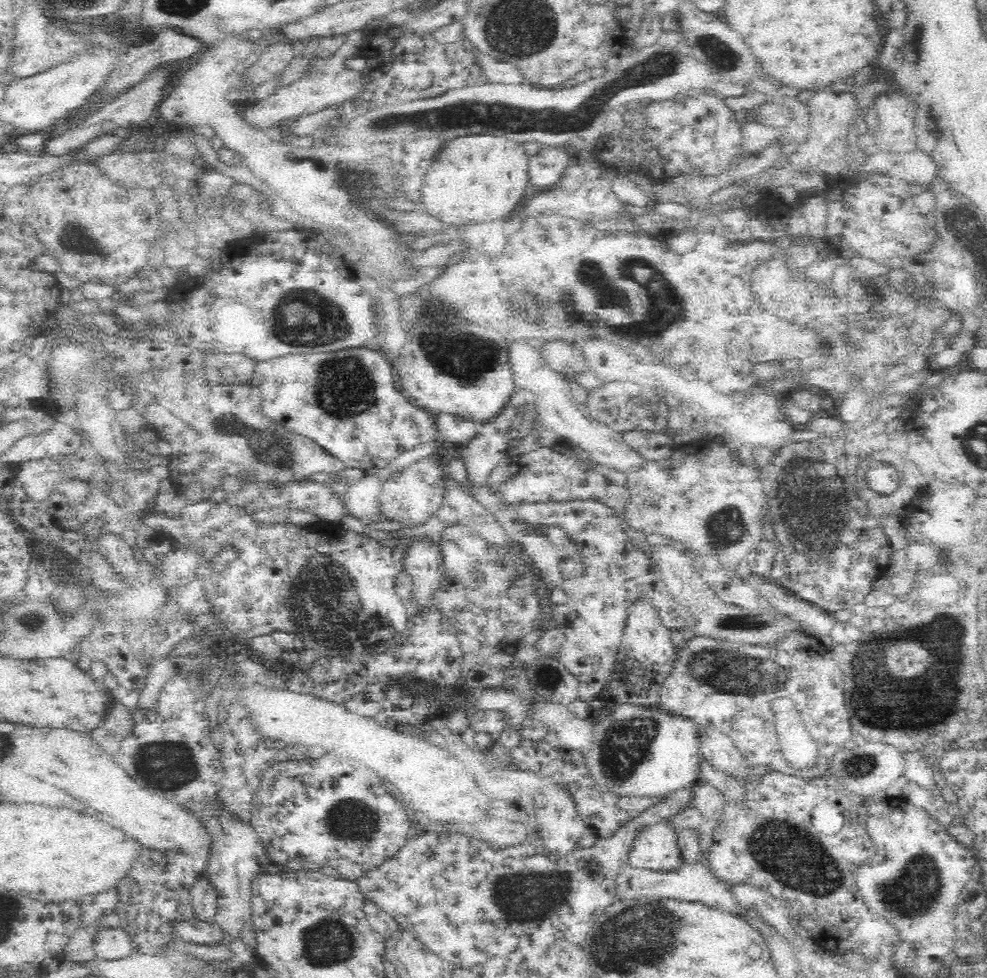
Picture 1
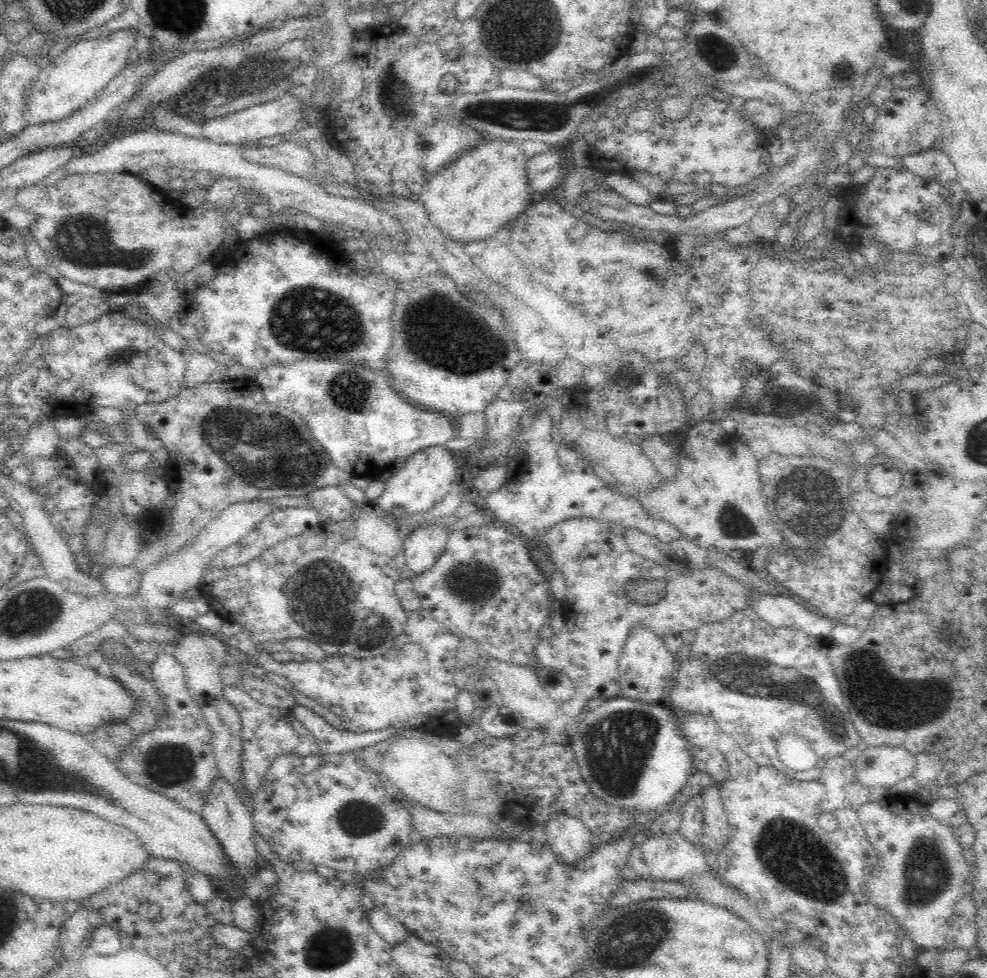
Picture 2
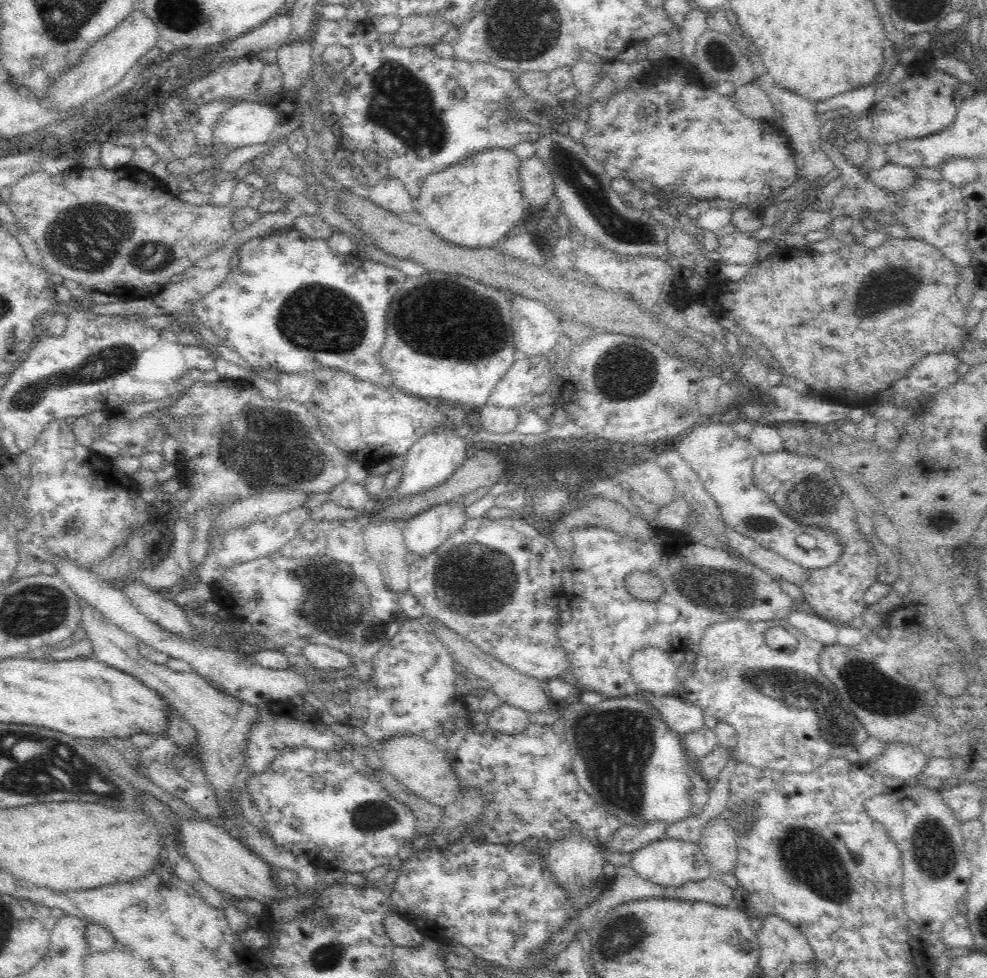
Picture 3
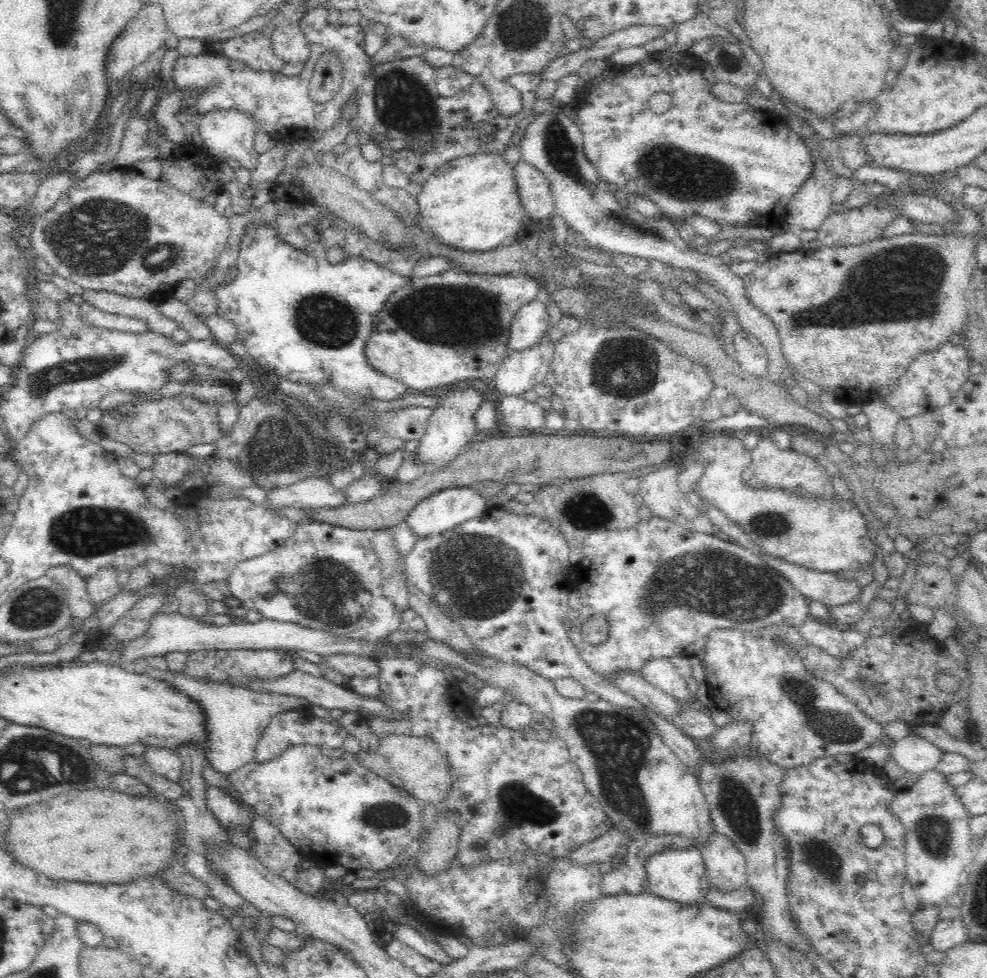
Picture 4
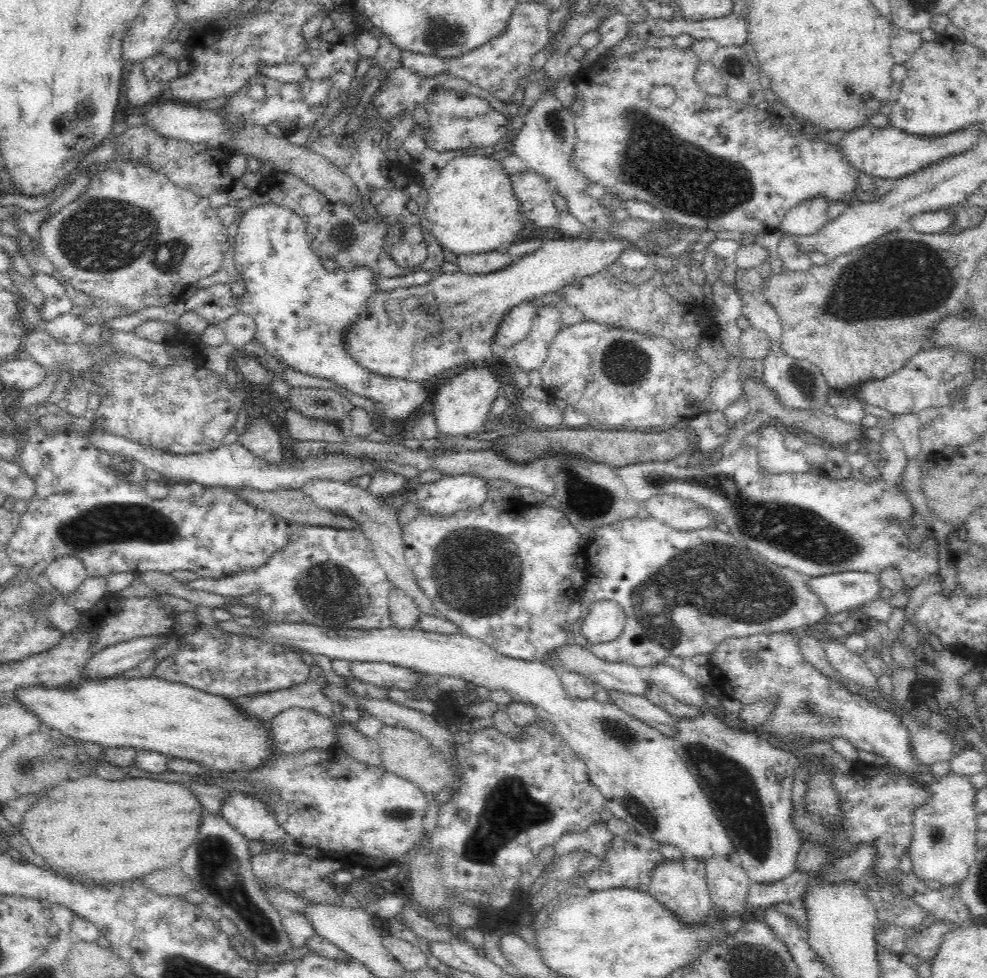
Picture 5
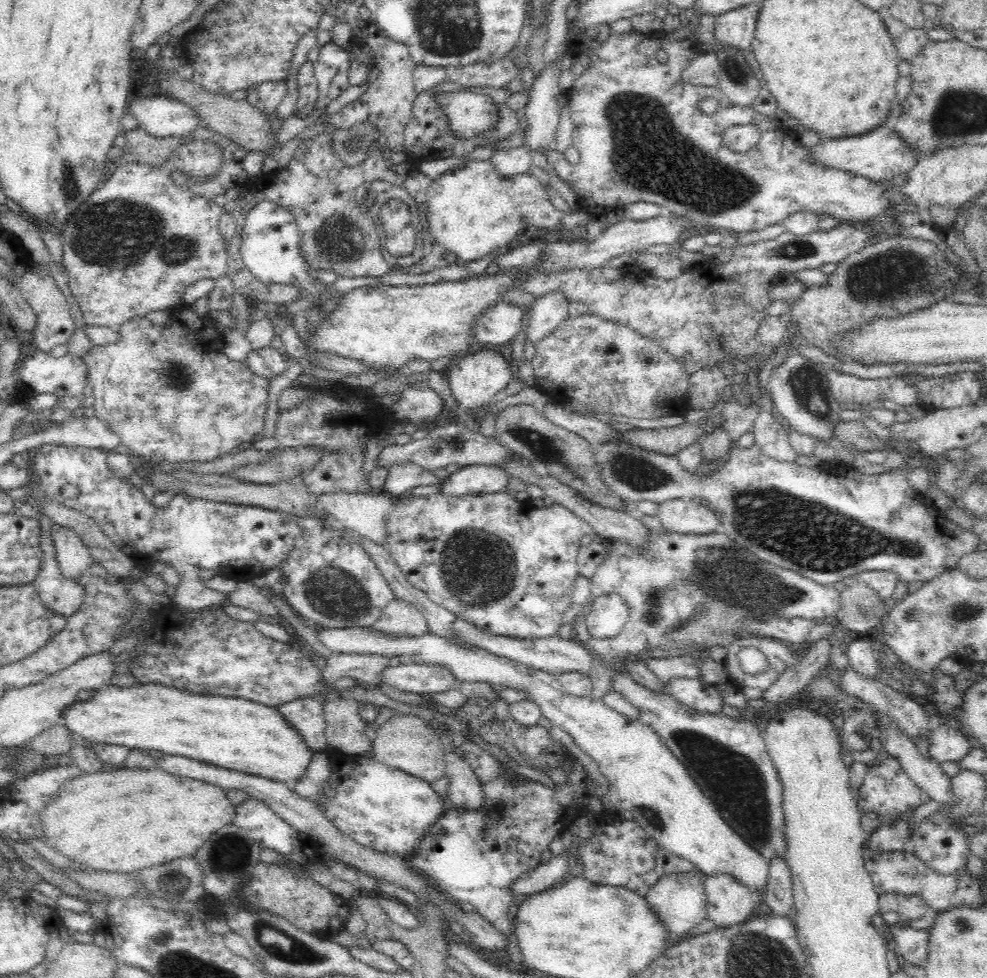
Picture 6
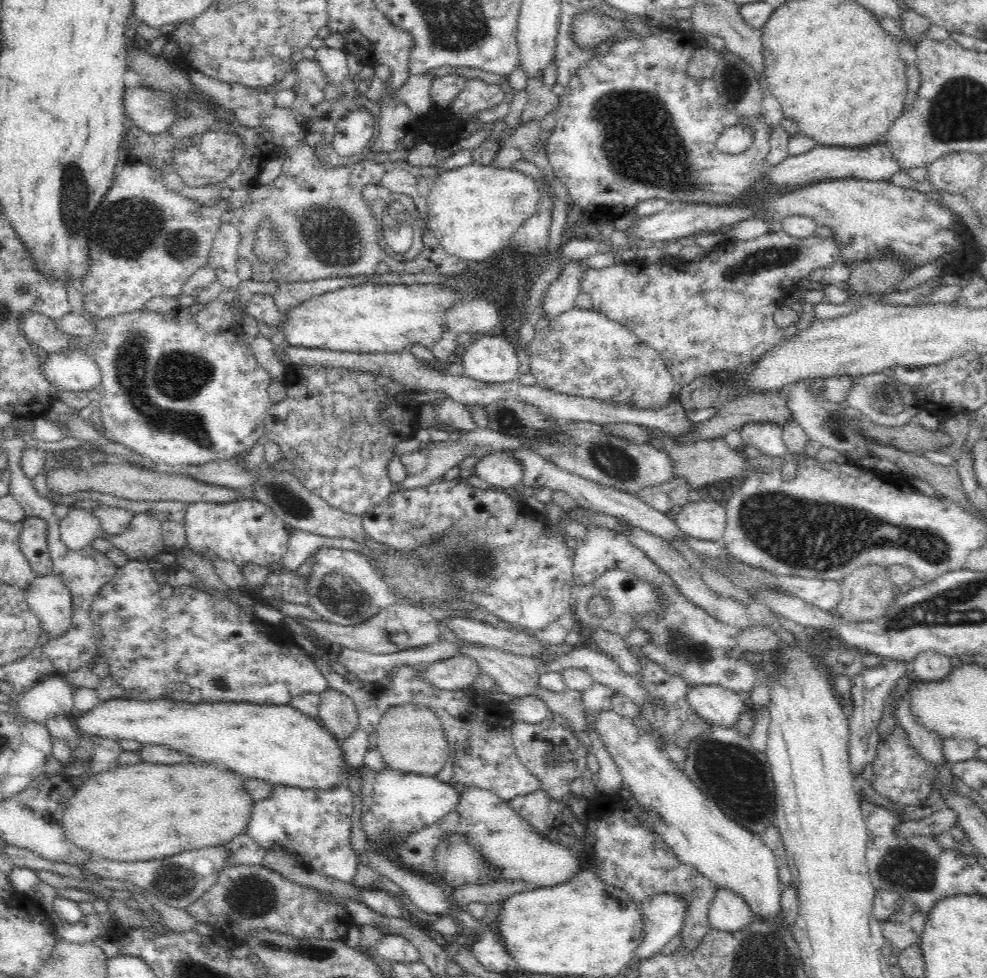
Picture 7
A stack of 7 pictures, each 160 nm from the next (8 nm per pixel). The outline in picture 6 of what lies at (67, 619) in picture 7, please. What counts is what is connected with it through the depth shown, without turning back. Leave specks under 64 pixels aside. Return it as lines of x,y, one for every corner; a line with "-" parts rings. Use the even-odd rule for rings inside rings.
41,515
39,524
42,530
39,547
43,552
43,567
33,585
50,612
69,617
82,606
85,588
76,580
64,577
58,570
55,542
51,534
52,521
46,515

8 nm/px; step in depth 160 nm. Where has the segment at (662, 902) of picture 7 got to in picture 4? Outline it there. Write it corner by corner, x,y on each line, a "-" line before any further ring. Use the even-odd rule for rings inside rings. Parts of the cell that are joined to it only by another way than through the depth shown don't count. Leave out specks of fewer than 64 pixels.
697,846
686,849
665,848
663,852
656,852
645,861
644,869
648,878
648,890
654,895
682,905
702,906
707,902
708,886
711,886
711,883

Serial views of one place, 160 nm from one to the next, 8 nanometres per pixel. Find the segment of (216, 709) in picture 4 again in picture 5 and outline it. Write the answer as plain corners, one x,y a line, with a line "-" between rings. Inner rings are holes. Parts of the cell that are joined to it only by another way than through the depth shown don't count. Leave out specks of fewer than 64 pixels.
321,673
316,679
307,680
305,683
290,686
290,688
280,688
272,692
260,692
252,696
240,696
238,698
228,698
236,707
240,707
248,717
254,717
262,723
262,727
269,728
271,720
283,710
289,708
302,708
312,710
325,717
335,718
331,711
328,697
320,688
327,684
326,677

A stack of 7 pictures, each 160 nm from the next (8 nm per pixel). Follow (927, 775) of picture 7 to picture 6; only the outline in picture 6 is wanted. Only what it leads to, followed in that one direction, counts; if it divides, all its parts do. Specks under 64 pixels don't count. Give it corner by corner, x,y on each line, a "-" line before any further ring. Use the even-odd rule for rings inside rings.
887,757
883,761
870,764
867,767
866,778
860,784
855,797
860,816
866,813
876,813
882,817
882,822
891,823
894,819
910,816
916,808
930,802
931,798
924,792
900,767
898,759

